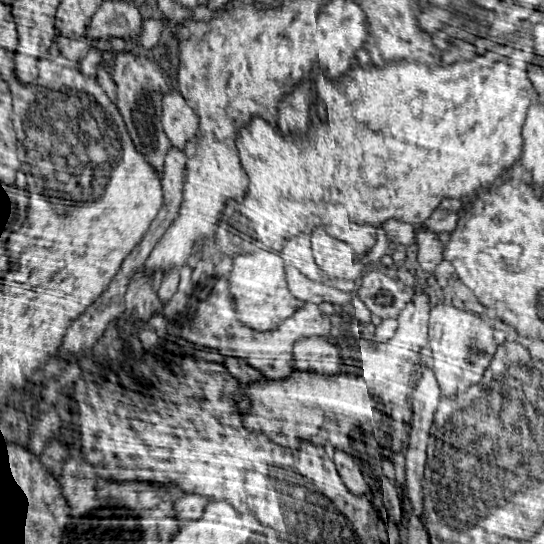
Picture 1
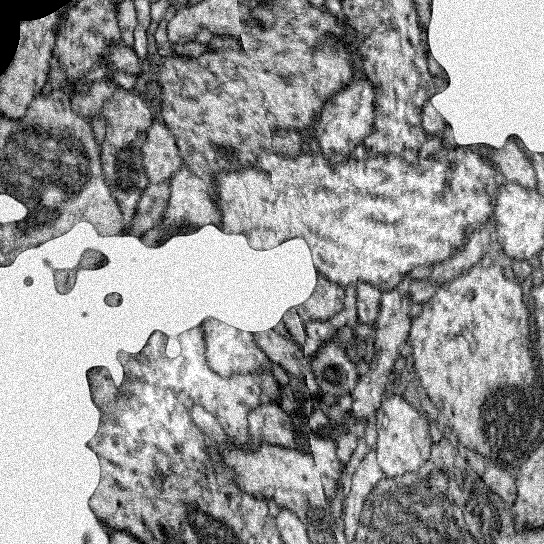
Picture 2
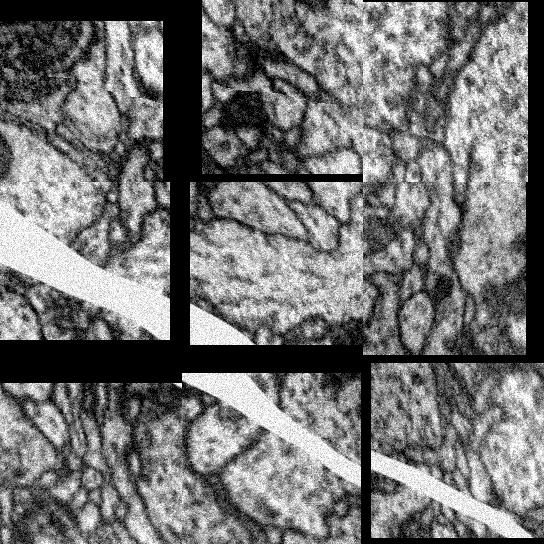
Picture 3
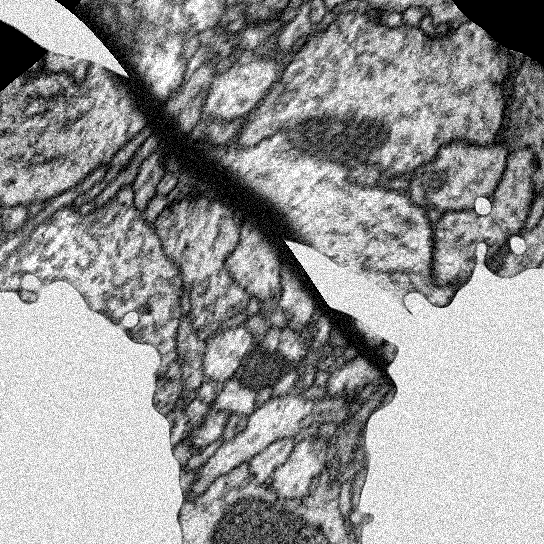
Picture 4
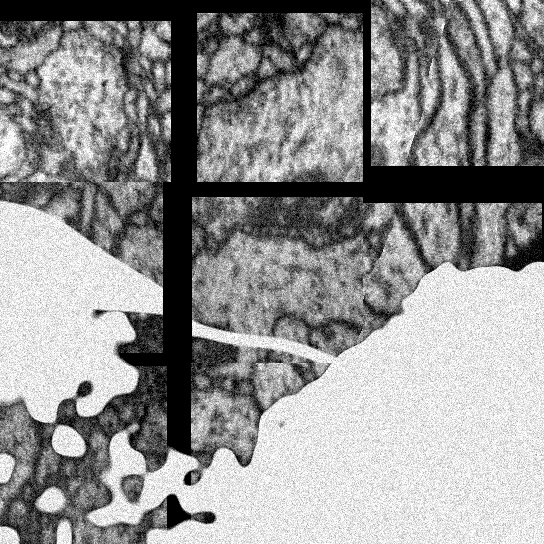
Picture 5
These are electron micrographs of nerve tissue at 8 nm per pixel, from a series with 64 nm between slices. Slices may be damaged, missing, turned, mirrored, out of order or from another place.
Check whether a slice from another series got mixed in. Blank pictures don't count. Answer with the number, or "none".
none

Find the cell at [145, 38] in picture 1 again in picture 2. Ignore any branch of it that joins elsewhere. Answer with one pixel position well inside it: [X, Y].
[127, 82]

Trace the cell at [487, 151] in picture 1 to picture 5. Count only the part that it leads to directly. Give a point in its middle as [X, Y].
[216, 316]

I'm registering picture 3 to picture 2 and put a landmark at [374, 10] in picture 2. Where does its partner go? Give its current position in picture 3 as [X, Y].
[219, 535]

